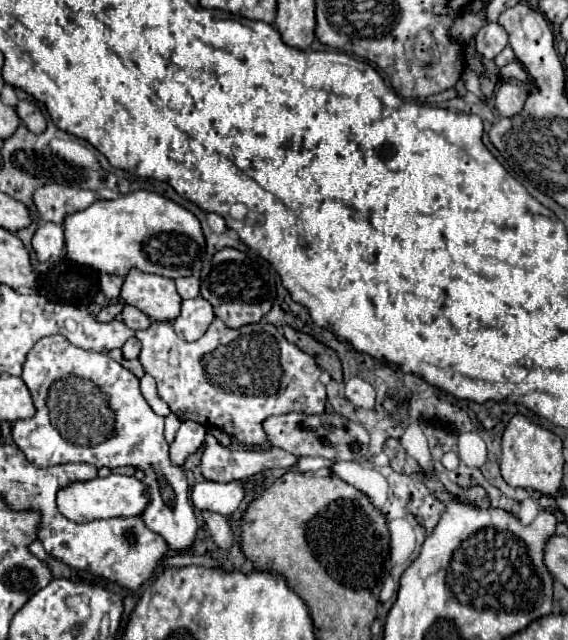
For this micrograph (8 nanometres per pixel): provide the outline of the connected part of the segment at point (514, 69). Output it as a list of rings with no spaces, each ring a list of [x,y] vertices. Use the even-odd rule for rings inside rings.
[[[513,61],[513,63],[507,63],[503,67],[497,69],[499,73],[499,79],[507,81],[507,79],[517,79],[517,81],[527,81],[527,73],[523,69],[523,65],[519,61]]]

